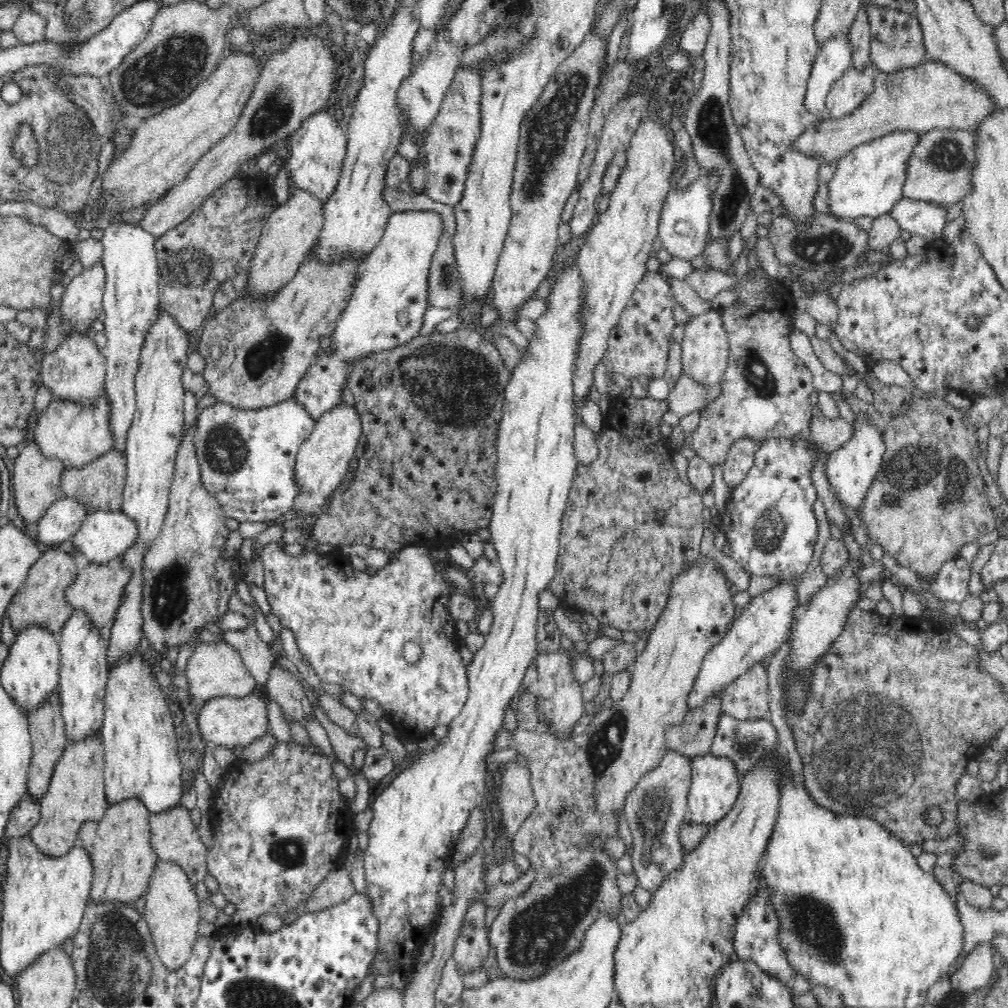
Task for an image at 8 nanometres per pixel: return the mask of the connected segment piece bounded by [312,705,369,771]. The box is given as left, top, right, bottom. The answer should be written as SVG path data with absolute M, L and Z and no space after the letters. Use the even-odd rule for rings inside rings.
M313 705L315 718L320 722L327 732L328 739L332 745L334 754L338 760L344 762L350 771L358 771L354 766L354 752L364 749L366 752L369 746L359 737L358 734L350 735L346 730L330 721L322 708Z

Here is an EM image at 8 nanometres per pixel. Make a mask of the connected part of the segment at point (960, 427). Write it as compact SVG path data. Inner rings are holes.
M914 392L914 396L912 397L912 402L910 402L910 408L908 408L908 410L906 410L906 412L904 412L904 414L902 415L898 415L898 416L893 416L891 418L889 418L887 424L888 426L886 426L886 432L883 434L883 442L885 445L885 454L883 455L883 464L881 465L881 471L880 474L878 474L876 476L876 479L873 480L873 483L871 484L869 491L865 492L865 497L864 500L862 501L861 504L861 510L860 510L860 518L862 518L862 520L864 521L866 527L868 528L868 540L869 540L869 544L870 545L880 545L882 546L882 548L884 549L884 552L888 552L888 554L890 554L890 556L893 556L895 558L895 560L902 566L909 566L911 568L911 570L917 572L918 574L920 574L920 578L924 584L924 586L926 586L926 582L930 582L931 576L932 575L936 575L937 572L941 569L942 564L947 563L948 560L952 560L954 558L954 556L956 556L956 554L958 554L960 552L960 549L968 544L968 543L977 543L977 541L982 538L982 536L985 536L986 534L988 534L988 532L992 532L995 527L998 526L998 520L996 519L995 515L993 514L993 510L990 506L990 504L988 503L988 499L986 497L985 494L985 486L984 486L984 482L983 482L983 478L981 476L981 472L980 472L980 468L978 467L978 458L979 455L981 454L980 449L979 449L979 442L978 442L978 436L980 436L979 434L979 429L978 426L976 426L976 424L968 424L968 422L964 422L964 420L962 420L962 418L964 418L964 414L962 414L962 412L960 412L960 410L958 410L958 408L953 408L952 405L948 405L947 402L945 402L943 400L942 397L936 397L936 396L932 396L932 397L920 397L920 396L916 396L917 394ZM922 408L924 408L924 418L926 418L926 422L928 422L928 424L931 424L931 430L936 430L936 432L932 432L931 434L928 433L928 431L926 431L926 428L924 428L924 426L922 426L922 424L920 424L920 410L922 410Z

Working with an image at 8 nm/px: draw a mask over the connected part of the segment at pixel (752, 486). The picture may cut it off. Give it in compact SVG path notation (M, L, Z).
M768 439L756 449L755 462L740 484L731 489L724 512L720 515L721 529L726 534L730 556L751 575L790 578L800 576L808 568L818 538L818 520L813 504L817 490L812 483L812 467L816 453L804 439Z

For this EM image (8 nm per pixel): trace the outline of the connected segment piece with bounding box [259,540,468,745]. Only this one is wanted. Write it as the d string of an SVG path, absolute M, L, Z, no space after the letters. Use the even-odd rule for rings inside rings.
M277 540L276 542L266 544L259 554L264 569L263 588L265 589L267 600L271 606L271 612L278 616L283 628L290 628L290 630L292 630L300 652L308 660L309 664L316 671L316 675L318 675L324 683L339 684L339 686L354 693L354 695L360 697L360 699L366 697L377 700L384 708L386 716L390 718L392 724L397 727L402 739L410 745L423 745L426 736L431 734L433 728L448 724L461 711L467 698L468 683L465 669L467 665L462 661L456 643L458 639L455 627L456 620L450 616L448 608L449 596L456 588L444 580L438 567L436 567L433 559L429 556L429 549L421 544L405 546L405 549L395 553L395 557L390 563L380 568L380 574L368 576L366 572L360 572L360 570L356 570L356 568L352 567L352 563L349 562L348 557L341 556L337 551L328 552L326 554L315 554L311 551L308 552L308 554L293 557L284 551L284 547L285 543L282 542L282 540ZM408 642L414 642L414 644L420 646L420 656L418 656L418 660L414 663L408 662L406 656L404 656L404 646L406 646Z

